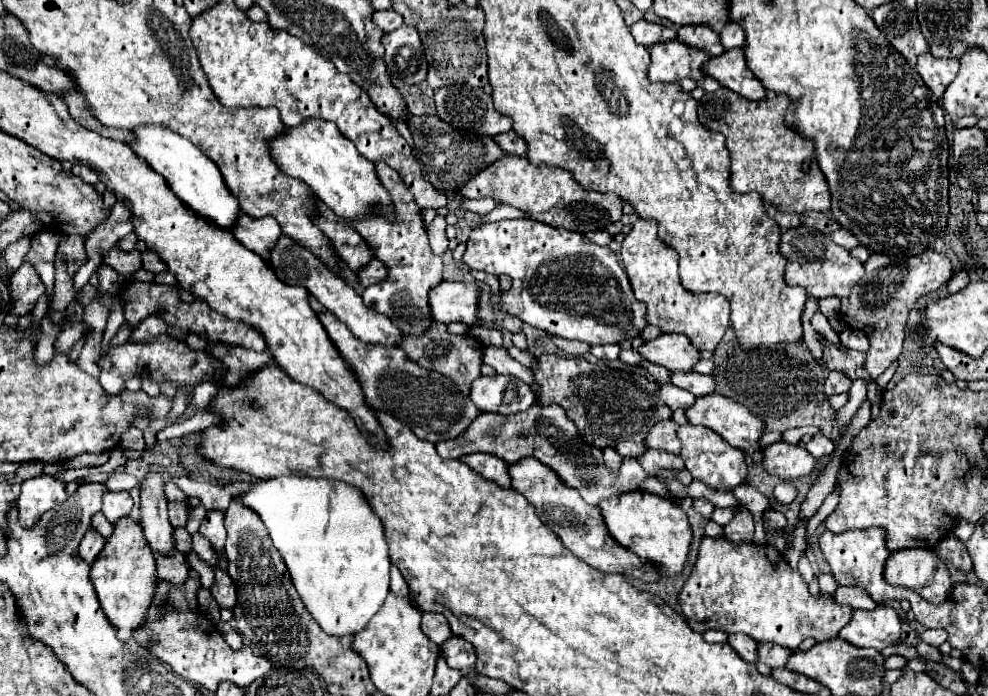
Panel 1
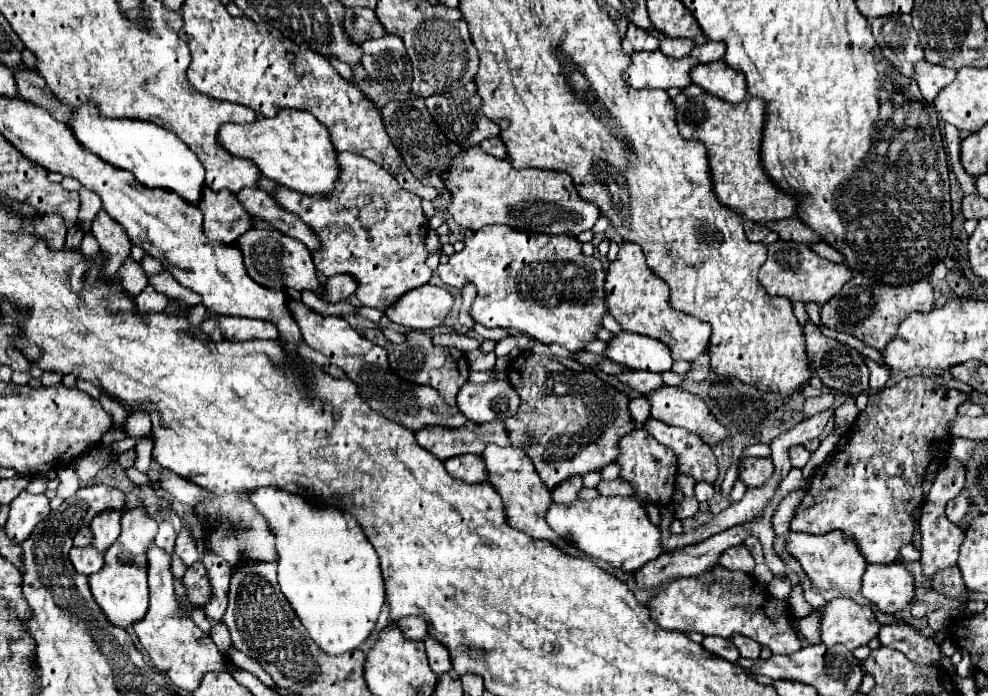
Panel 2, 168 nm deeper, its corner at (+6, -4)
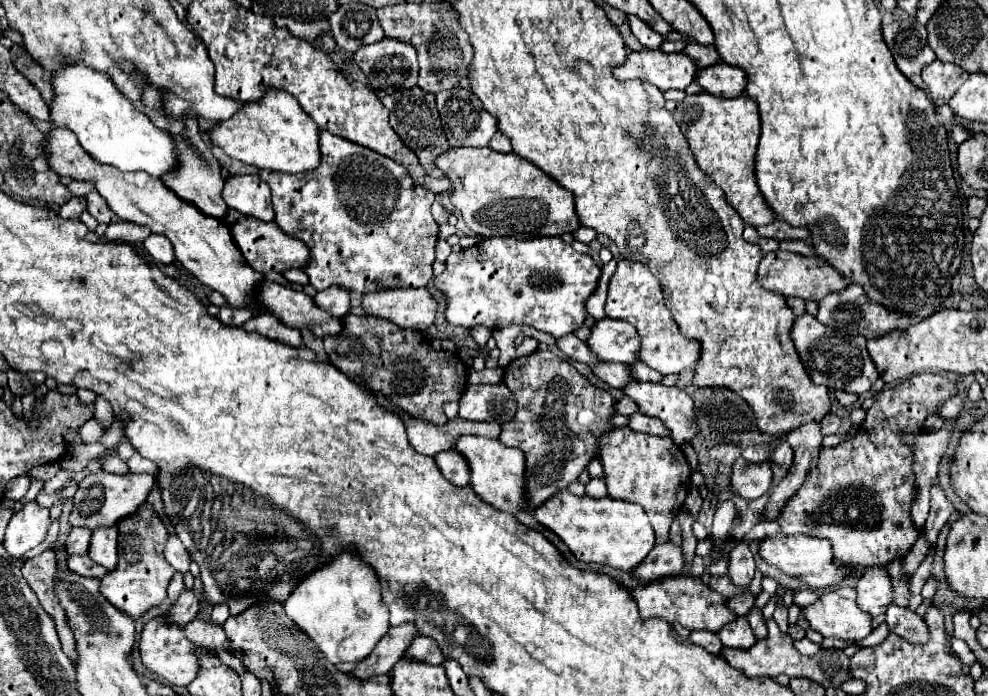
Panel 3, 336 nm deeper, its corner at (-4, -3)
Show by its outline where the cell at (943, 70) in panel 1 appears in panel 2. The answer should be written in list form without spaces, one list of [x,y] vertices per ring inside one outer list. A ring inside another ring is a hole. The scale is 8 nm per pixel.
[[[923,59],[915,65],[913,79],[917,81],[927,103],[931,103],[937,97],[937,93],[955,79],[955,75],[957,75],[957,71],[953,71],[949,67],[941,67],[941,65],[931,65]]]

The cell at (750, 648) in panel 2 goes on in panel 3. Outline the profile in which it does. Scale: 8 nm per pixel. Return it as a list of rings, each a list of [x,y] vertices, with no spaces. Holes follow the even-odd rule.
[[[739,616],[739,620],[727,624],[727,628],[723,628],[723,632],[717,632],[717,636],[727,648],[751,648],[757,642],[745,616]]]

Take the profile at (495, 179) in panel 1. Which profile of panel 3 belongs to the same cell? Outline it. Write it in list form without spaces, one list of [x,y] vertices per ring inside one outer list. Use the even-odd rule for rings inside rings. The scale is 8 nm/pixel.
[[[449,148],[435,158],[435,166],[451,180],[451,204],[461,212],[465,224],[479,236],[513,236],[529,240],[539,236],[561,236],[579,228],[573,194],[541,172],[529,160],[491,148]]]

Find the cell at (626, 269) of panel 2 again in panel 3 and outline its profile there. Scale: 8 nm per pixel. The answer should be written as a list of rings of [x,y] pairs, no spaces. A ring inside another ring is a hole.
[[[621,260],[617,264],[615,274],[609,280],[609,292],[605,302],[605,314],[609,318],[625,320],[631,326],[637,328],[641,338],[641,350],[639,350],[639,362],[647,364],[649,368],[657,370],[659,374],[679,374],[685,368],[695,366],[699,360],[699,342],[685,338],[675,320],[671,318],[671,312],[663,304],[663,292],[659,286],[659,280],[651,274],[647,266],[641,262],[629,262]]]

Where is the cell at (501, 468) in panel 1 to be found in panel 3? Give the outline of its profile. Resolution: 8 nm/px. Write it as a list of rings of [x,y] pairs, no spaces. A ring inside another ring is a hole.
[[[439,452],[433,456],[439,472],[449,480],[453,486],[467,486],[469,484],[469,466],[459,452]]]

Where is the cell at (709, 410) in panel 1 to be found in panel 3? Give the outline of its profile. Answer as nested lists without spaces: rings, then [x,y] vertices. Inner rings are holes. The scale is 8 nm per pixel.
[[[637,380],[623,386],[621,390],[637,404],[641,414],[659,418],[669,430],[669,438],[675,444],[681,446],[697,434],[693,400],[685,390]]]

